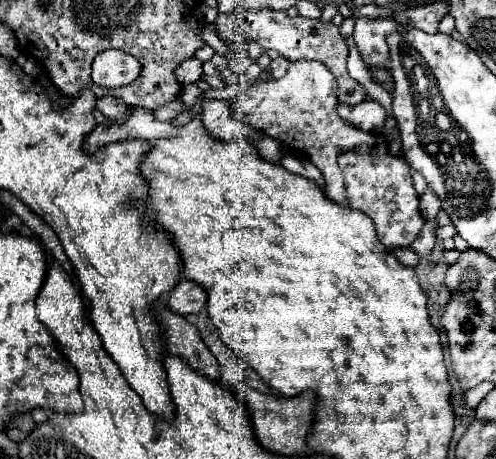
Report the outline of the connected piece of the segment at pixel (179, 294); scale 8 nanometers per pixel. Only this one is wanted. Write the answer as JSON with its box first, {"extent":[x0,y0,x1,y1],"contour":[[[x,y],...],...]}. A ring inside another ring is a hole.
{"extent":[168,279,208,315],"contour":[[[182,279],[168,297],[168,307],[178,313],[178,315],[188,315],[188,313],[198,313],[206,305],[208,295],[202,285],[190,279]]]}

